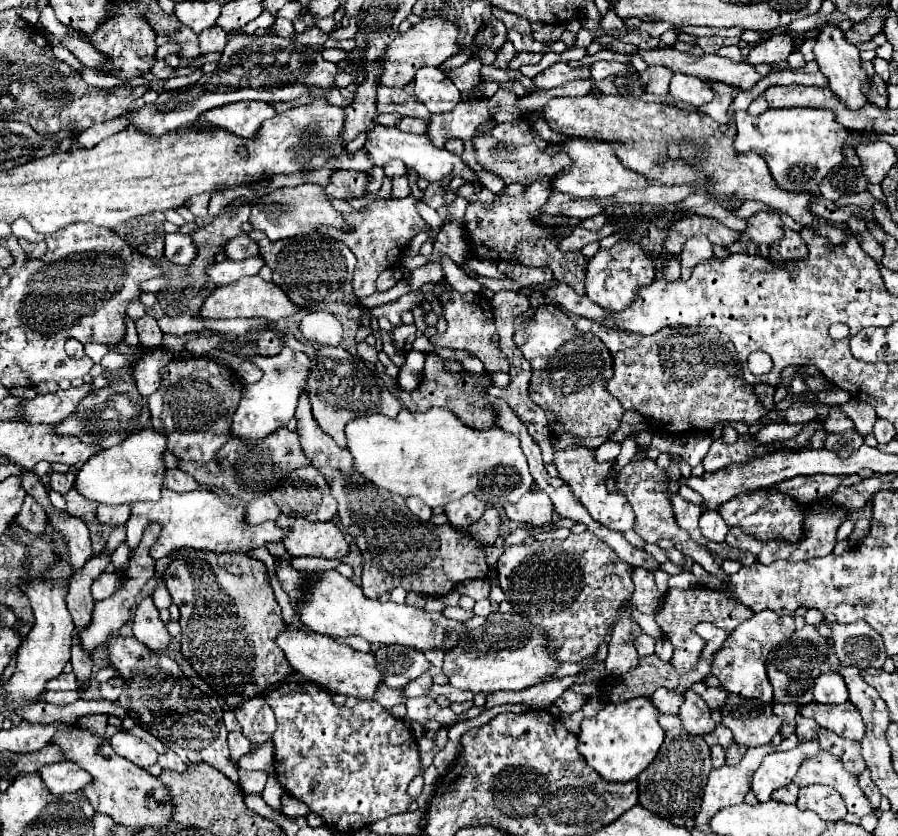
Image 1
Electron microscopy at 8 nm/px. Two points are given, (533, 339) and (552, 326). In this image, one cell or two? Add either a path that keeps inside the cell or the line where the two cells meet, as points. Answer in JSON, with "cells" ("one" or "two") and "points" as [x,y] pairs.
{"cells":"one","points":[[542,335]]}

